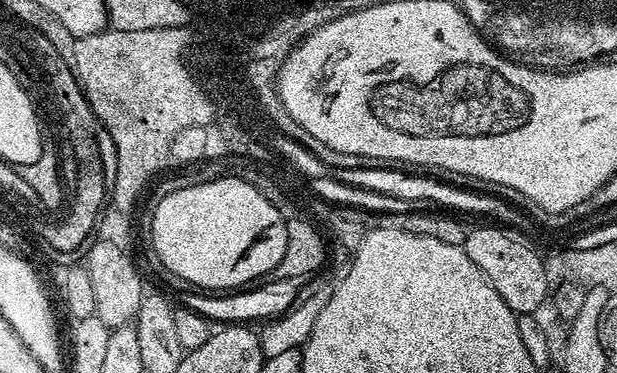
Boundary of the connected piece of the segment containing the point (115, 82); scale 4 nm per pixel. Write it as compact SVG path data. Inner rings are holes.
M107 28L98 34L88 36L88 42L74 38L74 51L68 54L68 61L74 76L82 88L82 97L88 100L94 115L102 121L108 136L112 136L114 156L112 159L112 185L108 190L108 201L104 213L96 226L96 236L112 240L132 240L130 213L146 186L146 181L171 157L170 149L178 133L188 128L186 110L182 110L182 94L190 90L191 78L178 62L180 46L166 46L166 40L176 40L169 28L156 30L116 30Z

